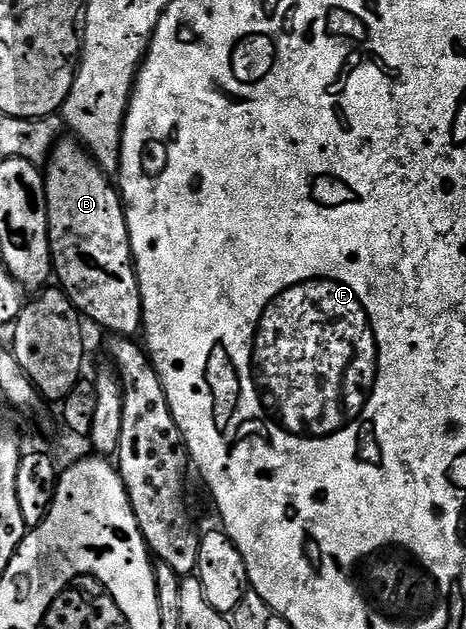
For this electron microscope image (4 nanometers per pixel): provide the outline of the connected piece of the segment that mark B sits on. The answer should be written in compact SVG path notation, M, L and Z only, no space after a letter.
M65 139L53 145L43 168L56 283L86 321L94 320L113 336L136 337L143 328L141 291L133 268L125 206L118 189L109 185L110 177L93 161L89 149L76 139Z

